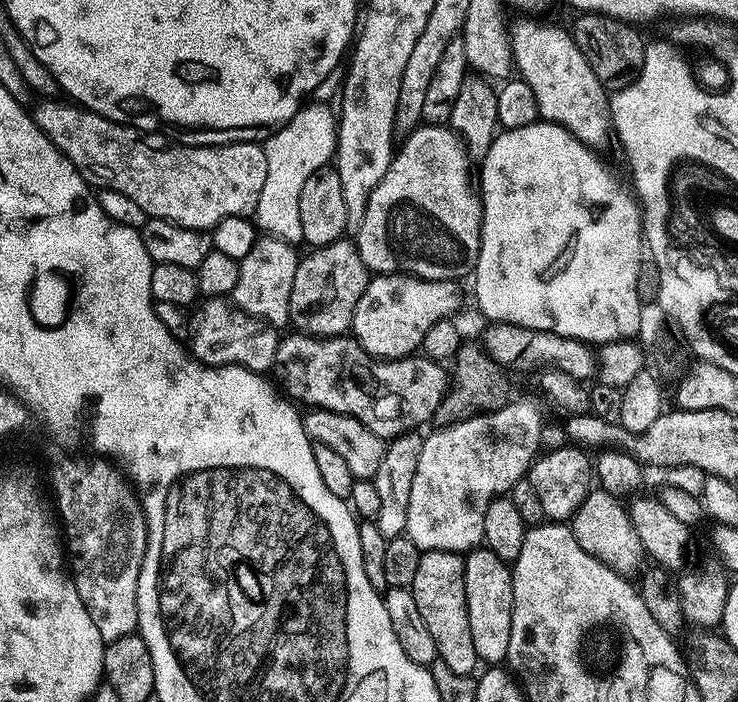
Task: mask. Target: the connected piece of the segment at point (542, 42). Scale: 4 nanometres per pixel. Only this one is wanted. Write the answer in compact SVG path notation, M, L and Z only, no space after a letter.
M532 18L525 20L525 24L511 29L512 58L515 71L538 98L540 120L562 126L589 148L599 149L599 144L606 143L608 136L610 140L614 132L612 111L608 109L609 89L591 70L571 31L563 32L552 24L535 24Z

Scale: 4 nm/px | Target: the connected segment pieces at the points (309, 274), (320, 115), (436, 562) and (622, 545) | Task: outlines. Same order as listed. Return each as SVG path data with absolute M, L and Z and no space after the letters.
M341 238L333 244L327 244L325 248L312 248L309 256L299 257L296 273L294 274L294 286L290 290L289 317L294 321L301 333L304 334L344 334L351 329L352 315L358 306L358 298L366 290L370 279L368 267L362 262L360 251L356 249L351 239Z
M305 103L286 123L279 125L263 141L262 147L266 154L266 183L262 185L262 194L258 198L258 206L254 213L254 224L261 228L261 233L284 240L296 246L303 241L302 218L298 214L298 198L302 198L302 186L306 186L306 178L314 174L314 170L325 167L333 159L336 151L336 130L338 124L334 112L324 104Z
M424 552L414 573L411 590L414 602L418 602L418 614L422 614L422 622L426 622L434 637L438 659L458 674L473 675L478 661L474 641L470 638L470 614L466 610L464 556L459 552Z
M593 490L582 502L582 506L572 516L570 527L574 538L578 538L578 546L586 550L598 562L602 562L610 570L625 578L635 577L635 572L646 561L646 553L638 538L638 530L634 530L634 522L629 509L622 505L621 497L603 490Z

